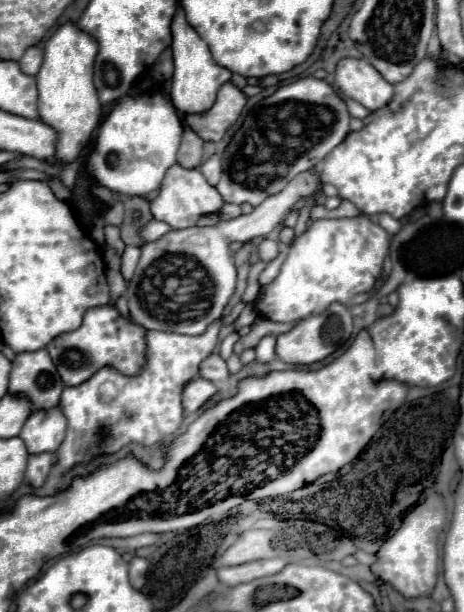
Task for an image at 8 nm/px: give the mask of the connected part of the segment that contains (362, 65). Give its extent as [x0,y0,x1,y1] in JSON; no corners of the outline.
[333,59,393,111]

